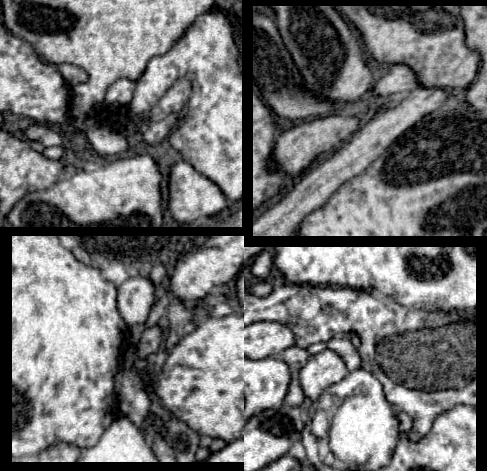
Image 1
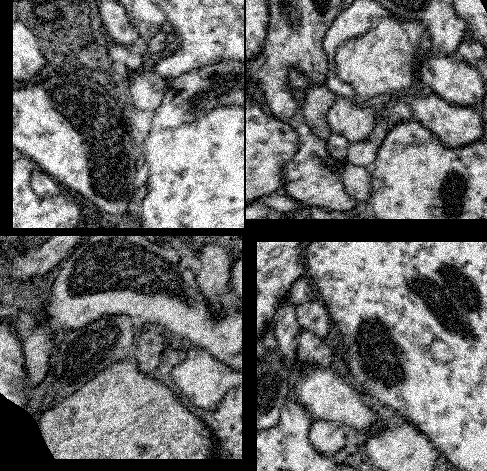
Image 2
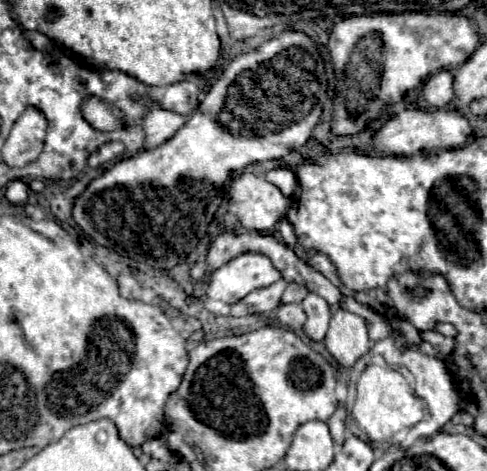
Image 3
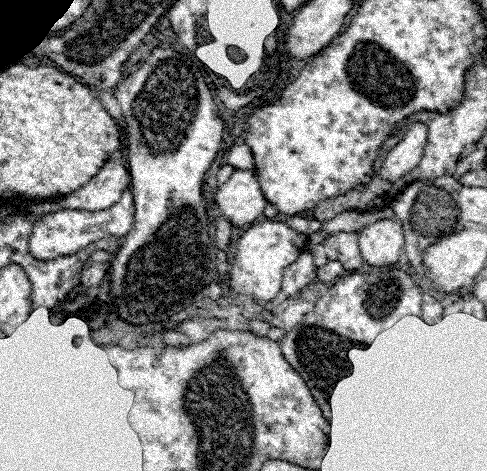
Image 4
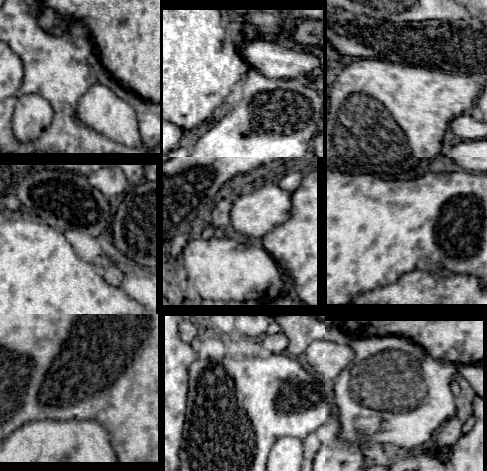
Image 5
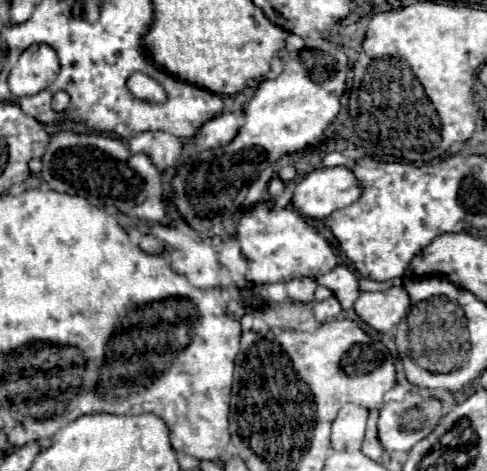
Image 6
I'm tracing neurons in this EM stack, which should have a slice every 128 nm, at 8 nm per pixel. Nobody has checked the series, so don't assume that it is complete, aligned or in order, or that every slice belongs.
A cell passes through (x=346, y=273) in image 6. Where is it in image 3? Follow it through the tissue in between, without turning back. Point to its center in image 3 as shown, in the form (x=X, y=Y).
(x=318, y=311)

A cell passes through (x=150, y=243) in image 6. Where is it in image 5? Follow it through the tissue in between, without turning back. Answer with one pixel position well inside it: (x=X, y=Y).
(x=114, y=276)

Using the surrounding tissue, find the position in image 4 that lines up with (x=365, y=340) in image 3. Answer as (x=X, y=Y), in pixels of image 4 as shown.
(x=396, y=235)

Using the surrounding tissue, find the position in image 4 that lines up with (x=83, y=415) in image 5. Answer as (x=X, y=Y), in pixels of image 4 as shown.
(x=260, y=463)

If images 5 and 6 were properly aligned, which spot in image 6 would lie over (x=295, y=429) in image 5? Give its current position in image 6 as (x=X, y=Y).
(x=350, y=396)

